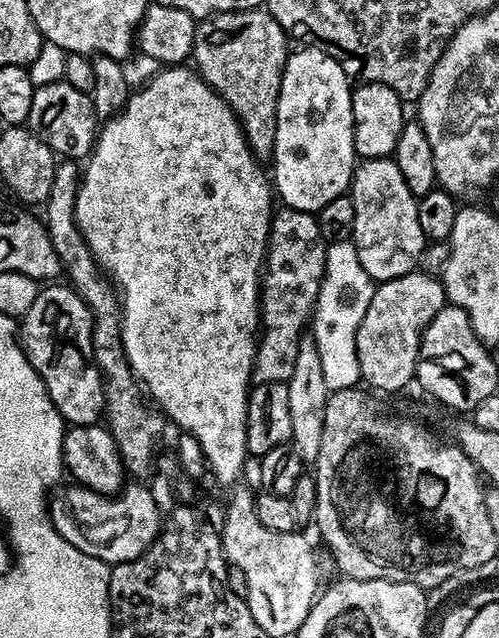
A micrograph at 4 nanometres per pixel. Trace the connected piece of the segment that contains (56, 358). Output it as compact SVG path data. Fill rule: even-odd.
M48 284L48 286L39 291L34 300L34 304L30 304L28 311L22 315L22 321L18 326L18 341L20 347L23 348L24 354L30 360L30 364L38 372L38 376L46 384L46 392L50 396L50 400L54 400L54 408L58 408L58 412L64 418L65 423L69 427L74 426L94 426L97 425L105 417L104 413L104 377L100 375L100 370L96 367L96 350L92 347L92 313L88 305L77 296L71 285L63 284L64 286L56 286L60 284Z

